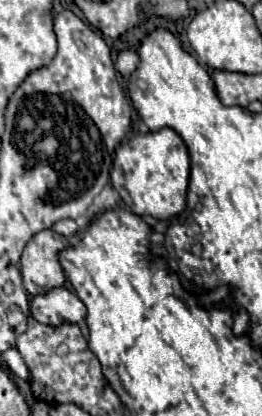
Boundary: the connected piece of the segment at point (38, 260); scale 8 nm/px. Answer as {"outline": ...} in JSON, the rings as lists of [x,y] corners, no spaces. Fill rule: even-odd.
{"outline":[[[41,230],[27,242],[19,264],[23,286],[31,296],[65,284],[65,274],[61,270],[57,252],[69,246],[71,242],[55,230]]]}

